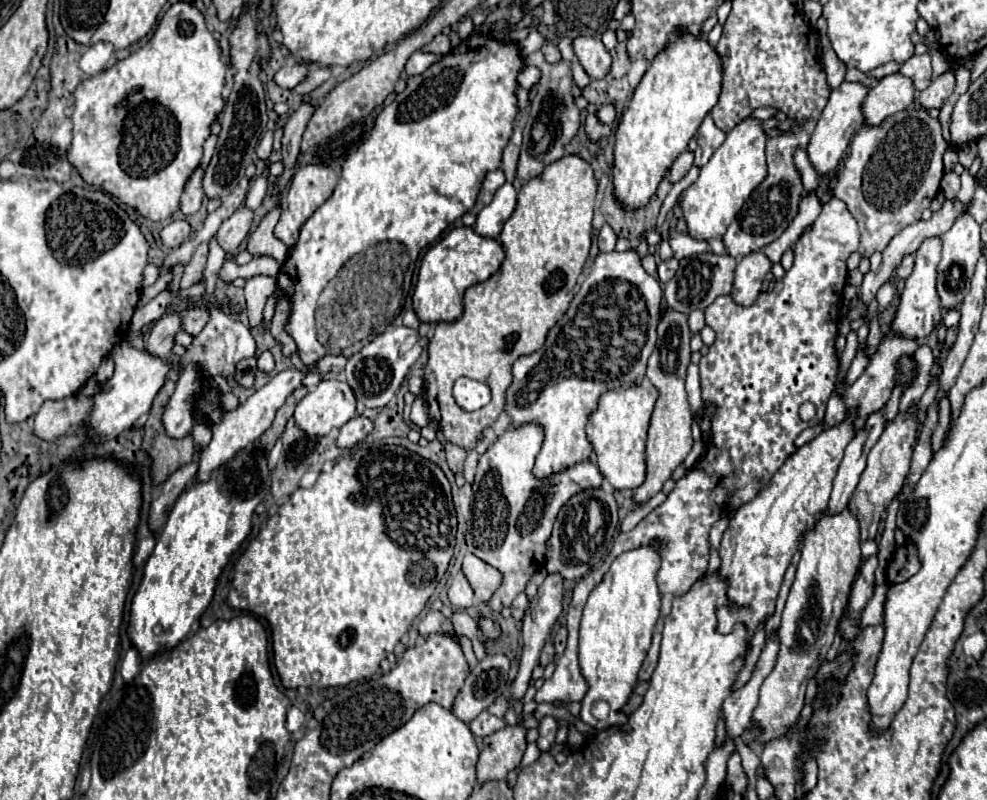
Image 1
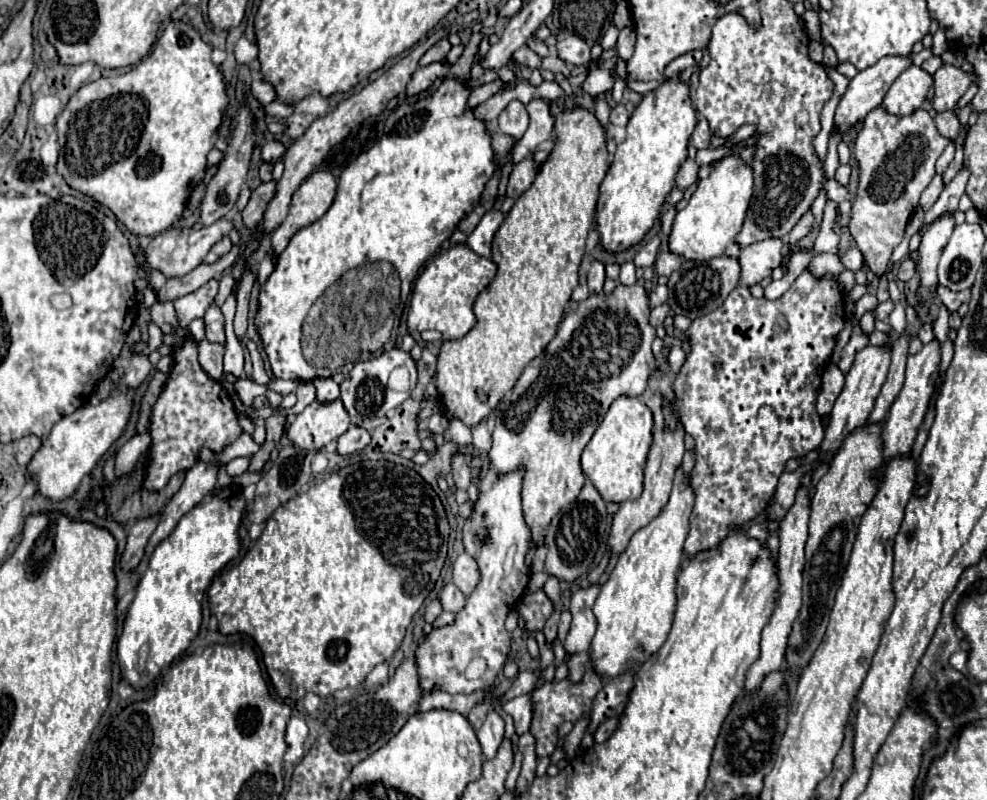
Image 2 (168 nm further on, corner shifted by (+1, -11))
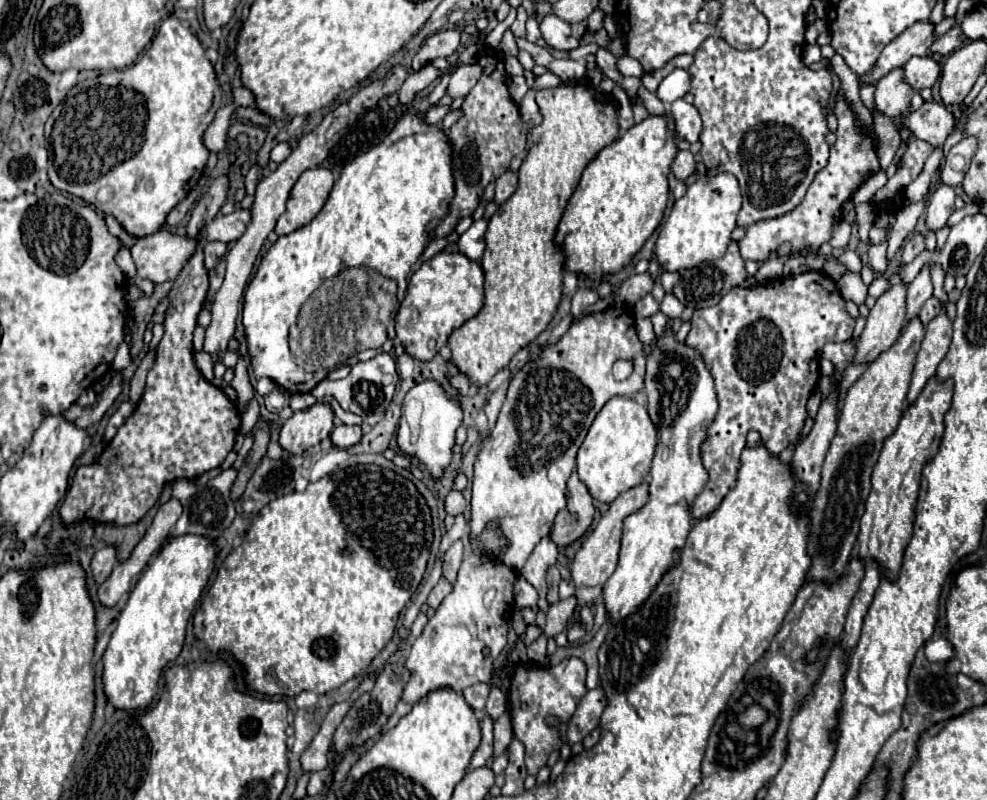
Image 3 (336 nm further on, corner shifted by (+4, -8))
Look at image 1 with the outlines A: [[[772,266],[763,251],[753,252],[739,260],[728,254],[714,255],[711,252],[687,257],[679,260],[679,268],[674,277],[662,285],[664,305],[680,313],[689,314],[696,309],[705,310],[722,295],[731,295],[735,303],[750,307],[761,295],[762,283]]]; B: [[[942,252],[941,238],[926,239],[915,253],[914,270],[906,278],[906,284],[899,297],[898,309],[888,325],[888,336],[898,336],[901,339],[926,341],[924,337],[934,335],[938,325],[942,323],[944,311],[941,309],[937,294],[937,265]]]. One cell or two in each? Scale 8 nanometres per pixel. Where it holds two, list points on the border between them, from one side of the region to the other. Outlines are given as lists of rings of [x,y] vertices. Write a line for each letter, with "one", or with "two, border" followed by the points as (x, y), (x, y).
A: two, border (737, 260), (733, 272), (731, 294)
B: one

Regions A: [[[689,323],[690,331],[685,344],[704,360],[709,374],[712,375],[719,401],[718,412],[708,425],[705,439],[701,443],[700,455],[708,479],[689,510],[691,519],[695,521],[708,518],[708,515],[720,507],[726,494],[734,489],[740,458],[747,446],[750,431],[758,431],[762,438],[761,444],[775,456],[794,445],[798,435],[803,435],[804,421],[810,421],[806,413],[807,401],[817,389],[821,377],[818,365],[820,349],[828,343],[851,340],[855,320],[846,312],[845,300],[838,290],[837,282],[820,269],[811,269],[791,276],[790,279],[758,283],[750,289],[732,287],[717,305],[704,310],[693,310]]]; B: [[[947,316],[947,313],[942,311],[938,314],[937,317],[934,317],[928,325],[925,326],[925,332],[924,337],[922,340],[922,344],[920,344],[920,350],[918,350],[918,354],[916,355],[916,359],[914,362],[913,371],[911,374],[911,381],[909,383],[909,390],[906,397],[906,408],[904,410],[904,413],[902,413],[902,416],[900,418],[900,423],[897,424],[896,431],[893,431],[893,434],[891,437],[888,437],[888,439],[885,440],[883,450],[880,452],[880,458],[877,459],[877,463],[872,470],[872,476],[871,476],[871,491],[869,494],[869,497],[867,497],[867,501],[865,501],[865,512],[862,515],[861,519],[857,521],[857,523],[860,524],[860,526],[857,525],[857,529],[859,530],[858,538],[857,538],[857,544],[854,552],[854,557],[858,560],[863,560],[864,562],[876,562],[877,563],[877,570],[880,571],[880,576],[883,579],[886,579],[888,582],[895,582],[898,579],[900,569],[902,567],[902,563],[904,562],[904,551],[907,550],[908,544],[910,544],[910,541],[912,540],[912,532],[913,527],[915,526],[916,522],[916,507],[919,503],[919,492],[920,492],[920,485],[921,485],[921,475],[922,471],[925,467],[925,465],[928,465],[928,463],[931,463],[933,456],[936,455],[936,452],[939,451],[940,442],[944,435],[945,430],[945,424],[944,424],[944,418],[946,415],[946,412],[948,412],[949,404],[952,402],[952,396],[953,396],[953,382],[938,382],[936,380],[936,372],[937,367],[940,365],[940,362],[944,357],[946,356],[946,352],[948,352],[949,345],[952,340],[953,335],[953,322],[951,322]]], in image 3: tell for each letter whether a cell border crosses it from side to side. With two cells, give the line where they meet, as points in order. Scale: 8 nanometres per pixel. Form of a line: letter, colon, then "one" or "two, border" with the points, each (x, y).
A: one
B: two, border (934, 377), (923, 386), (917, 397), (906, 406)

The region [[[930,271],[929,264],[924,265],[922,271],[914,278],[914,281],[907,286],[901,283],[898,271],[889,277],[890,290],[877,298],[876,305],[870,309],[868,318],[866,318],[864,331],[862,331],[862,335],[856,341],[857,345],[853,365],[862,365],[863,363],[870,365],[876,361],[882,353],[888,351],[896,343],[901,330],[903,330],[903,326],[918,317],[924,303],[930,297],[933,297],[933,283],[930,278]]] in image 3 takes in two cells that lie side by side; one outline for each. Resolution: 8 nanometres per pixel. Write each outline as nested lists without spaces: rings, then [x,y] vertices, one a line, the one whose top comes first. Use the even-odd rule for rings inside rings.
[[[929,264],[924,265],[914,281],[907,285],[906,292],[906,316],[905,324],[918,317],[924,303],[933,297],[932,281],[930,278],[931,268]]]
[[[898,271],[889,277],[889,281],[890,290],[877,298],[876,305],[870,309],[868,318],[866,318],[864,331],[856,341],[853,365],[862,365],[863,363],[870,365],[876,361],[882,353],[888,351],[896,343],[903,326],[905,326],[907,286],[901,283]]]

